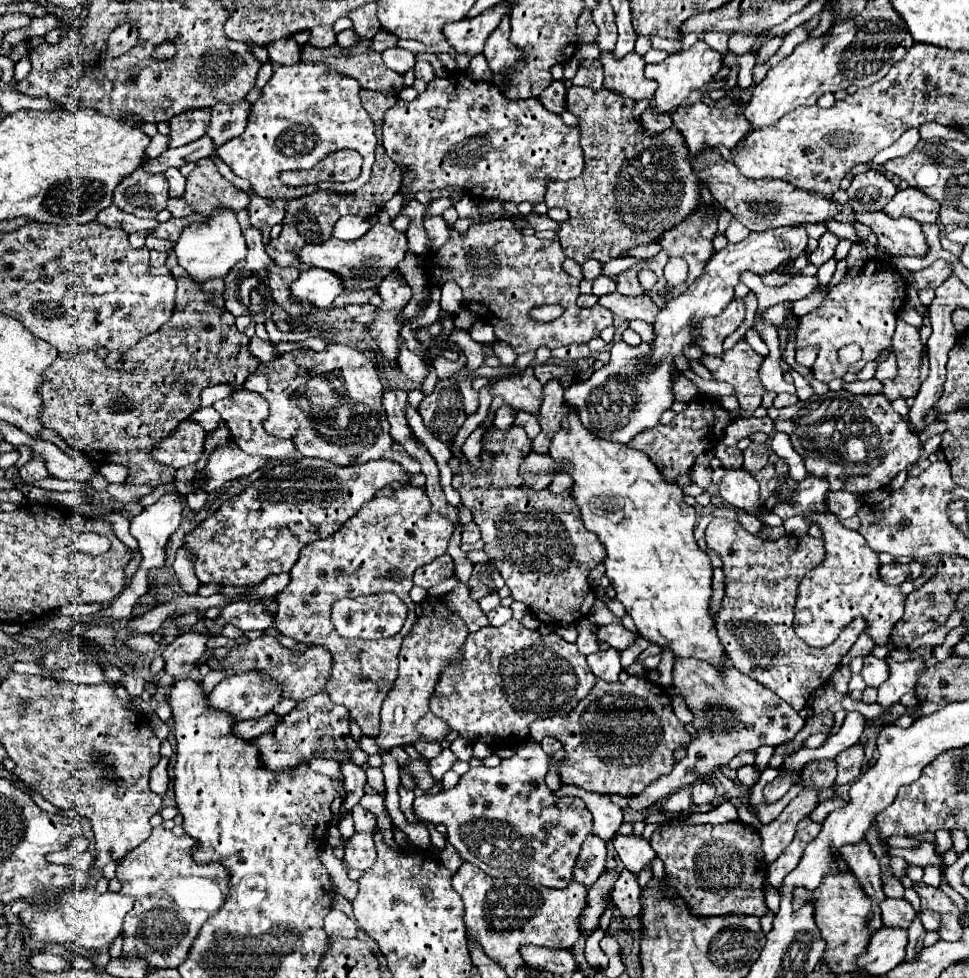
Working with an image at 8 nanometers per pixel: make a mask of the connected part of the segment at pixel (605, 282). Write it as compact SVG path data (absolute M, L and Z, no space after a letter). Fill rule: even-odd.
M597 277L595 281L581 281L581 293L591 293L591 295L607 295L615 291L615 283L611 281L611 277Z

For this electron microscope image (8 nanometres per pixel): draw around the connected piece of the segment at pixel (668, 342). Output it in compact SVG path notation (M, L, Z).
M787 227L787 229L769 229L767 233L749 233L747 239L739 243L729 243L725 249L717 251L707 263L703 275L679 297L669 299L657 315L655 323L655 349L647 343L639 347L629 347L625 341L619 341L611 347L611 361L597 369L591 379L583 383L573 383L565 391L565 401L575 407L579 413L581 425L589 429L599 439L629 443L643 429L655 427L665 409L673 403L673 383L671 369L673 357L681 355L687 345L691 345L691 329L703 317L719 315L729 301L733 299L735 285L741 279L743 271L755 275L765 275L777 271L779 265L795 259L807 249L807 231L805 227Z

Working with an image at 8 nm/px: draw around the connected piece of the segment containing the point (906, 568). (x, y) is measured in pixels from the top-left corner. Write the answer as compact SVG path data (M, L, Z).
M913 561L913 563L893 563L893 565L881 565L881 577L885 583L891 583L891 585L901 585L903 581L915 581L921 573L919 573L919 563Z

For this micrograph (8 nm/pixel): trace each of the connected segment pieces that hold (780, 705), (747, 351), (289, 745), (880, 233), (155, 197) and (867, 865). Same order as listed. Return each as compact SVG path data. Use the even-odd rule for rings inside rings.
M675 661L673 669L673 689L683 693L683 697L689 703L689 709L695 713L697 721L697 739L693 739L687 747L687 757L681 759L675 769L667 775L649 785L641 795L635 795L629 799L629 807L633 811L645 811L661 801L665 801L671 793L675 793L683 785L691 785L699 777L705 777L713 771L713 767L721 767L729 763L737 753L741 751L755 751L761 745L779 747L783 743L789 743L805 725L805 717L797 713L791 705L787 705L781 697L771 693L771 689L759 685L757 681L751 681L751 677L737 673L735 667L727 665L727 673L715 673L709 665L703 665L701 661ZM721 707L731 711L731 717L721 715L707 715L705 709Z
M741 337L733 349L713 357L703 355L699 359L701 365L705 365L717 381L727 381L733 387L733 395L739 401L741 409L757 409L761 405L761 397L765 393L765 387L759 381L759 367L763 357L757 355Z
M319 693L315 697L309 697L307 701L297 703L285 717L281 717L281 721L271 731L261 733L259 737L253 739L253 743L259 749L259 759L261 759L261 765L265 769L273 769L273 771L293 771L301 763L309 763L315 753L325 753L327 759L335 759L337 763L351 761L351 749L345 743L345 737L347 735L349 735L349 713L347 713L347 709L343 705L333 703L327 693Z
M879 211L879 227L875 229L875 235L879 237L883 255L887 257L895 257L895 255L925 257L929 249L925 235L921 231L921 225L907 217L901 217L899 221L891 221L889 217L885 217L885 213ZM891 223L893 223L893 229L891 229Z
M143 169L127 175L113 193L113 205L121 211L143 219L155 219L167 203L167 179L163 173L147 173Z
M861 841L857 845L843 845L841 857L847 861L849 869L853 875L861 881L863 891L871 897L873 909L871 909L871 921L869 921L869 931L875 933L883 923L879 917L879 903L885 899L883 889L881 889L881 871L879 871L879 861L875 859L871 847L867 841Z

